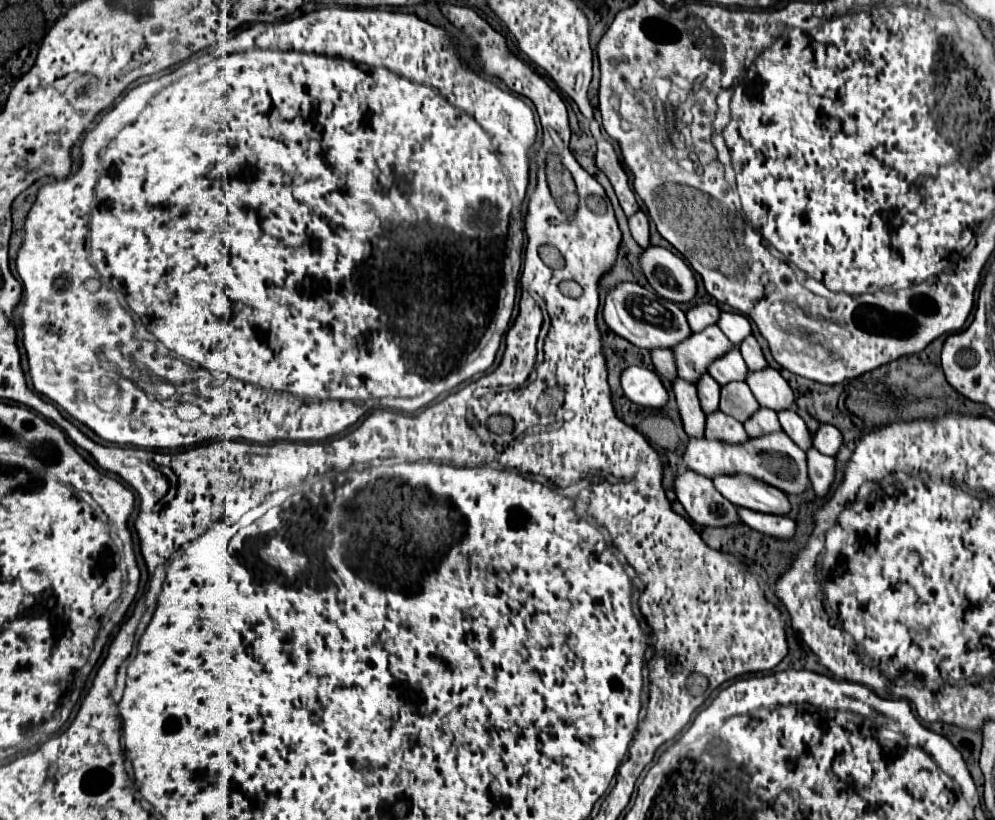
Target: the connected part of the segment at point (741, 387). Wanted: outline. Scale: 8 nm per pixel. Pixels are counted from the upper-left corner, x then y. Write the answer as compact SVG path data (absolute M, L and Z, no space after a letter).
M734 381L734 383L722 385L720 409L726 411L726 415L732 415L734 419L738 419L742 423L742 419L746 419L746 415L750 415L750 411L754 411L754 407L758 407L758 401L754 399L752 391L748 389L748 385L744 381Z

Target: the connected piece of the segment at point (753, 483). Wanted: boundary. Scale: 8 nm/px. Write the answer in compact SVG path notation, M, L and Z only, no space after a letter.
M746 473L716 475L712 477L712 483L734 505L750 507L754 511L780 513L780 515L786 515L790 511L786 493L782 493L776 487L770 487L768 483L752 475Z

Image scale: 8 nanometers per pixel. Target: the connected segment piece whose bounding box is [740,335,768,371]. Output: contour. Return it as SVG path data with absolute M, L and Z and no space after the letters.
M748 335L748 337L740 343L740 351L742 351L742 357L744 357L744 361L746 361L748 369L758 371L760 367L768 365L768 363L766 363L766 359L764 359L764 355L762 355L762 351L760 351L758 341L754 339L754 335Z

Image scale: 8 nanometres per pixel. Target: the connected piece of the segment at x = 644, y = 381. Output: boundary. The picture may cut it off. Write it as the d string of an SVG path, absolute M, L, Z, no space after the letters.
M630 365L622 369L620 385L624 389L624 395L644 407L664 407L668 401L668 393L658 377L656 371L650 371L646 367Z

